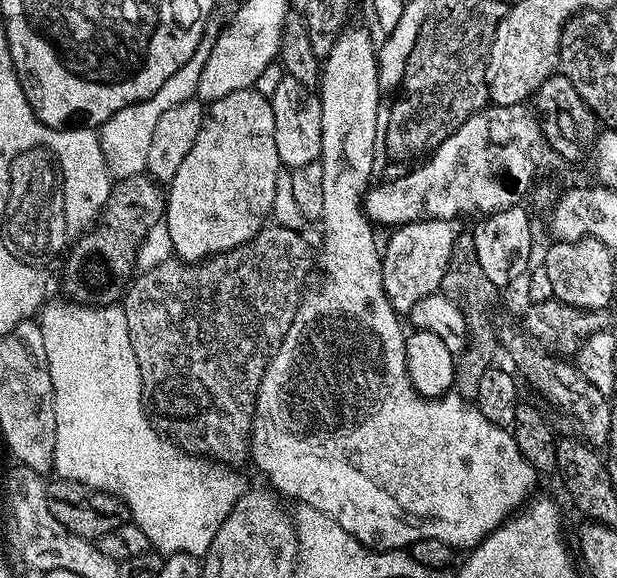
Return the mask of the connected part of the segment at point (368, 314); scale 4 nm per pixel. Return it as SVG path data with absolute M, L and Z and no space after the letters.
M357 25L354 29L349 28L342 28L337 35L337 40L330 47L329 54L324 57L319 82L321 114L323 115L323 143L319 158L323 167L323 215L319 228L325 232L325 238L321 241L321 269L325 272L325 278L314 289L304 290L297 314L283 343L269 358L269 365L265 368L265 374L257 392L257 406L253 412L253 432L249 434L251 461L252 464L257 464L257 469L263 476L269 477L270 483L268 484L282 498L294 497L294 502L316 507L318 511L323 511L323 515L331 515L331 519L335 519L335 523L339 523L343 531L347 531L359 543L369 546L370 549L378 551L403 549L415 544L419 539L443 539L443 543L447 543L454 551L461 551L461 549L472 551L490 531L497 529L514 516L516 509L513 508L517 504L520 506L530 496L529 488L539 480L539 477L517 450L512 432L508 428L491 424L477 410L476 404L467 403L456 391L444 393L441 397L422 397L411 383L405 362L407 333L406 330L401 330L402 318L394 313L383 291L382 250L379 248L379 241L377 245L376 235L373 234L374 226L366 217L363 208L363 198L374 180L372 179L373 156L379 153L377 116L381 113L383 90L379 87L377 51L375 41L369 38L369 33L363 26Z

